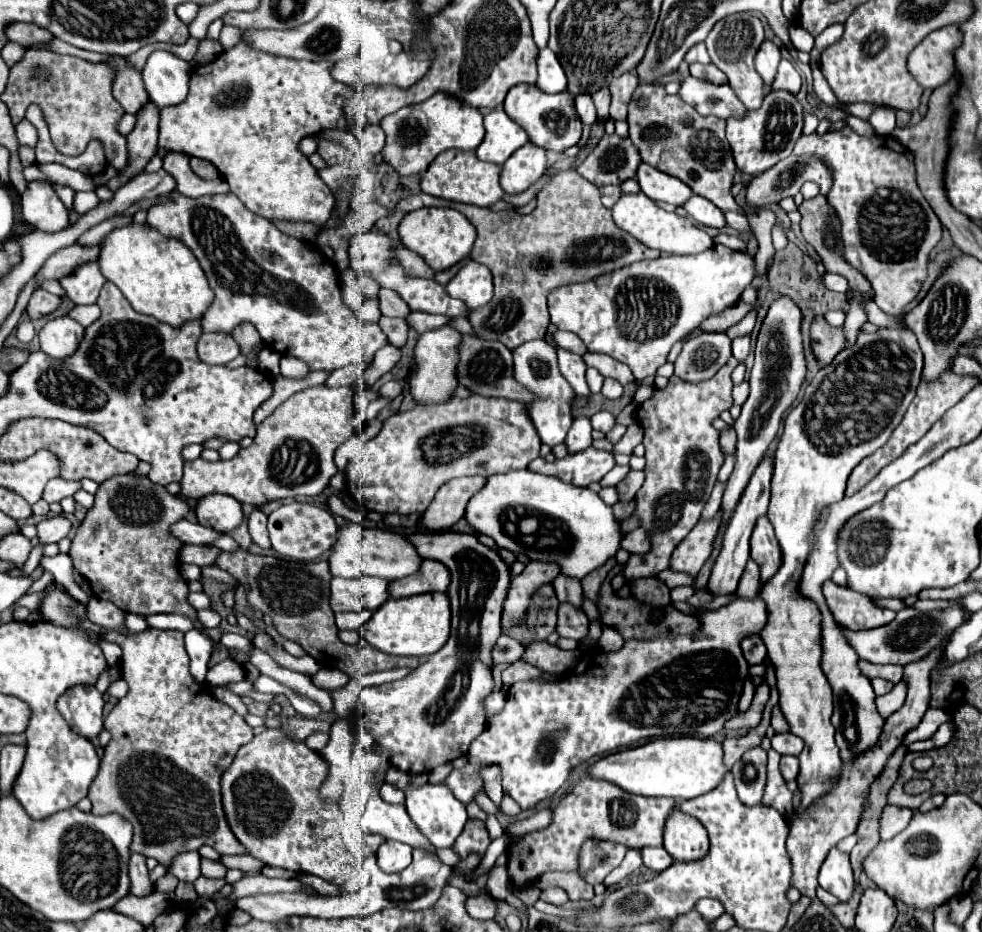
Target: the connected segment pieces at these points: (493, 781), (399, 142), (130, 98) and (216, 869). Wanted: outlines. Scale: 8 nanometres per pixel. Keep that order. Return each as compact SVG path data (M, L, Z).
M485 767L481 771L483 775L483 781L485 781L485 791L489 793L489 799L499 807L501 805L501 799L503 799L503 791L501 791L501 773L499 773L499 767Z
M435 93L421 103L403 107L393 115L387 115L381 121L381 127L387 135L387 143L381 151L383 161L393 165L401 175L425 173L429 163L447 149L475 151L485 137L481 111L469 107L467 103L455 99L449 93Z
M113 57L107 63L117 67L117 77L115 77L115 83L113 83L115 99L125 109L125 113L137 115L149 101L141 75L135 69L131 69L129 65L125 65L123 57Z
M203 859L201 861L201 871L209 879L223 879L225 873L227 873L227 867L223 863L213 863L209 859Z

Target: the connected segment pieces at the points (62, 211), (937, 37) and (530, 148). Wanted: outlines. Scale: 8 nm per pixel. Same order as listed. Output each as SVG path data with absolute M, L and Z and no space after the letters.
M41 181L29 183L23 195L21 209L23 219L39 231L57 233L69 227L69 211L47 183Z
M949 25L929 33L907 59L907 69L913 79L925 89L937 89L953 77L951 51L961 43L957 25Z
M527 143L525 147L519 147L501 169L501 187L505 193L521 193L529 189L543 173L545 173L545 149Z

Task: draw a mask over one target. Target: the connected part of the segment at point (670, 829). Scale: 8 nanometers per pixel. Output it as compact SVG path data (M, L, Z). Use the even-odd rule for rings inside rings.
M675 811L665 823L663 847L675 861L697 861L709 851L707 831L697 819Z

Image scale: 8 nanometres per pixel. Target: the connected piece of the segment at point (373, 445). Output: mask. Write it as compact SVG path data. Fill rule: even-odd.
M471 395L467 399L455 397L449 403L437 407L413 407L411 411L389 417L383 423L381 433L365 443L365 451L357 463L357 469L361 473L359 493L363 497L363 507L381 515L423 513L433 501L437 489L447 481L463 475L489 477L495 473L507 473L511 469L525 469L533 459L539 457L539 447L541 439L527 413L527 403Z

